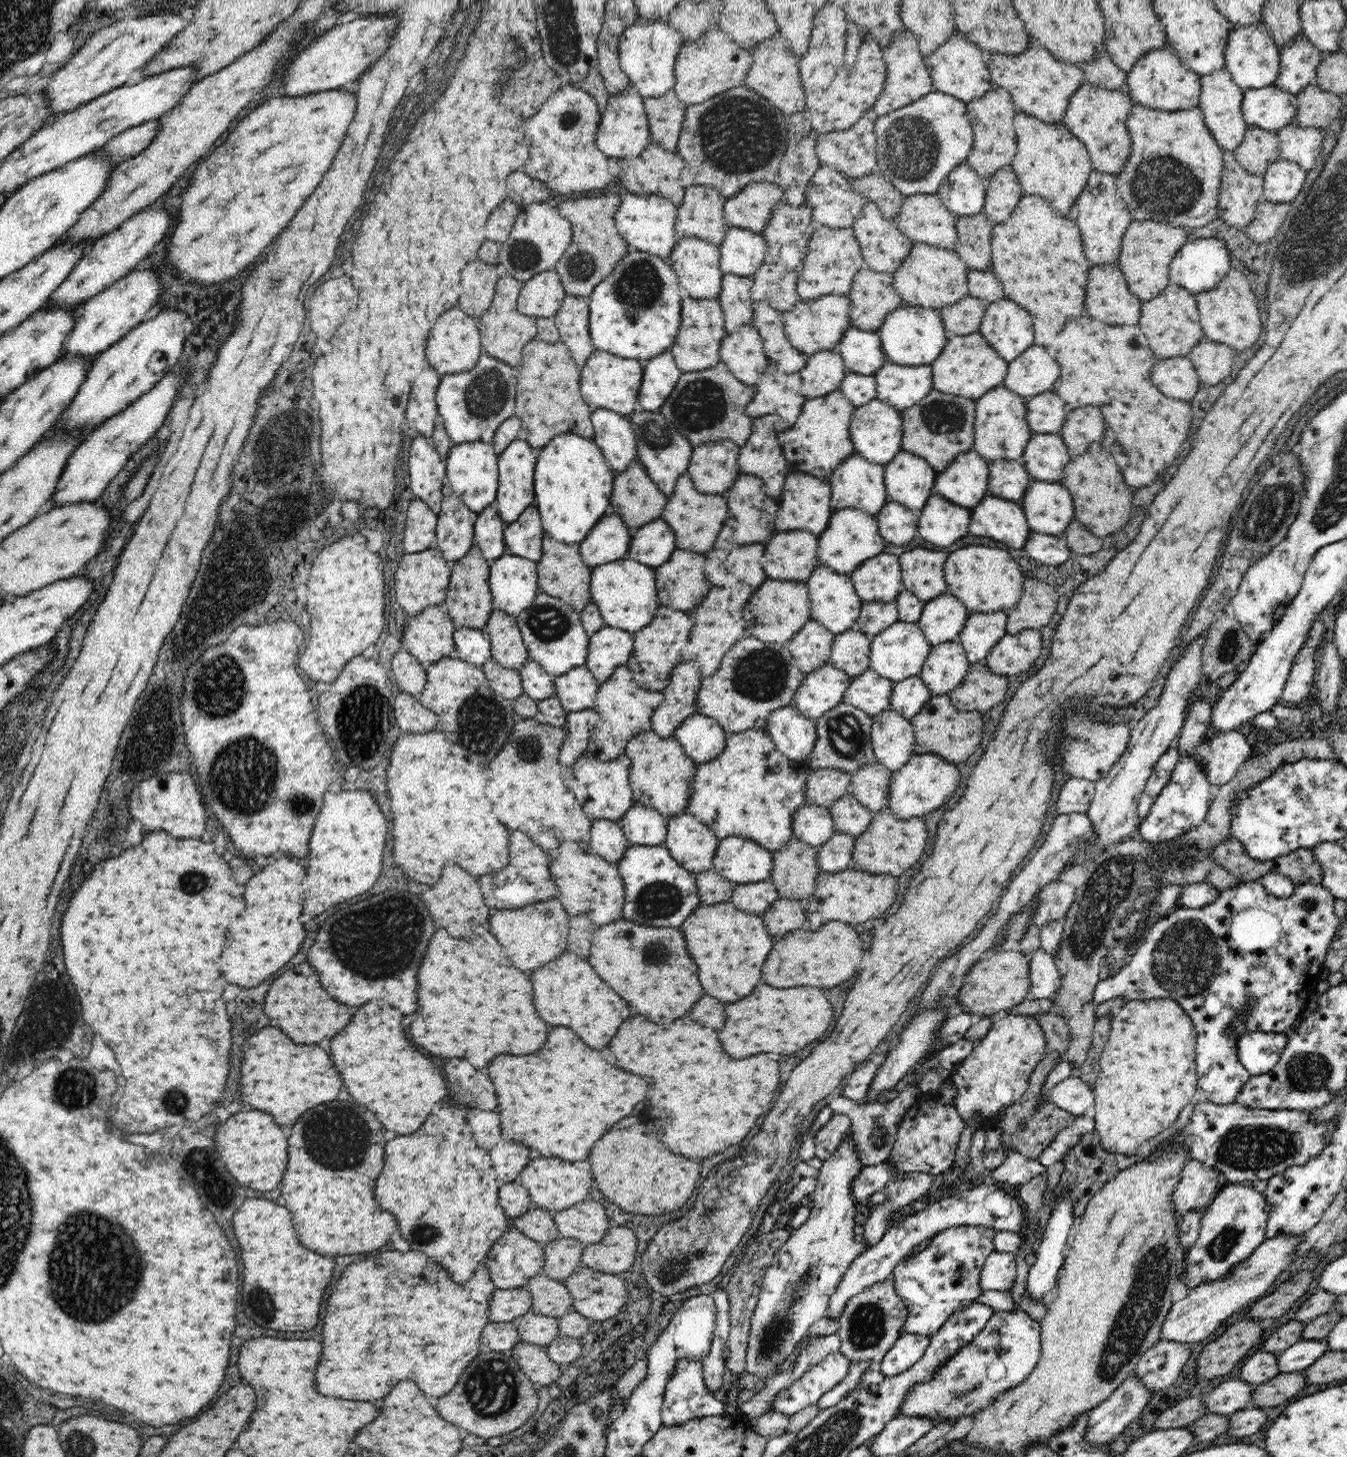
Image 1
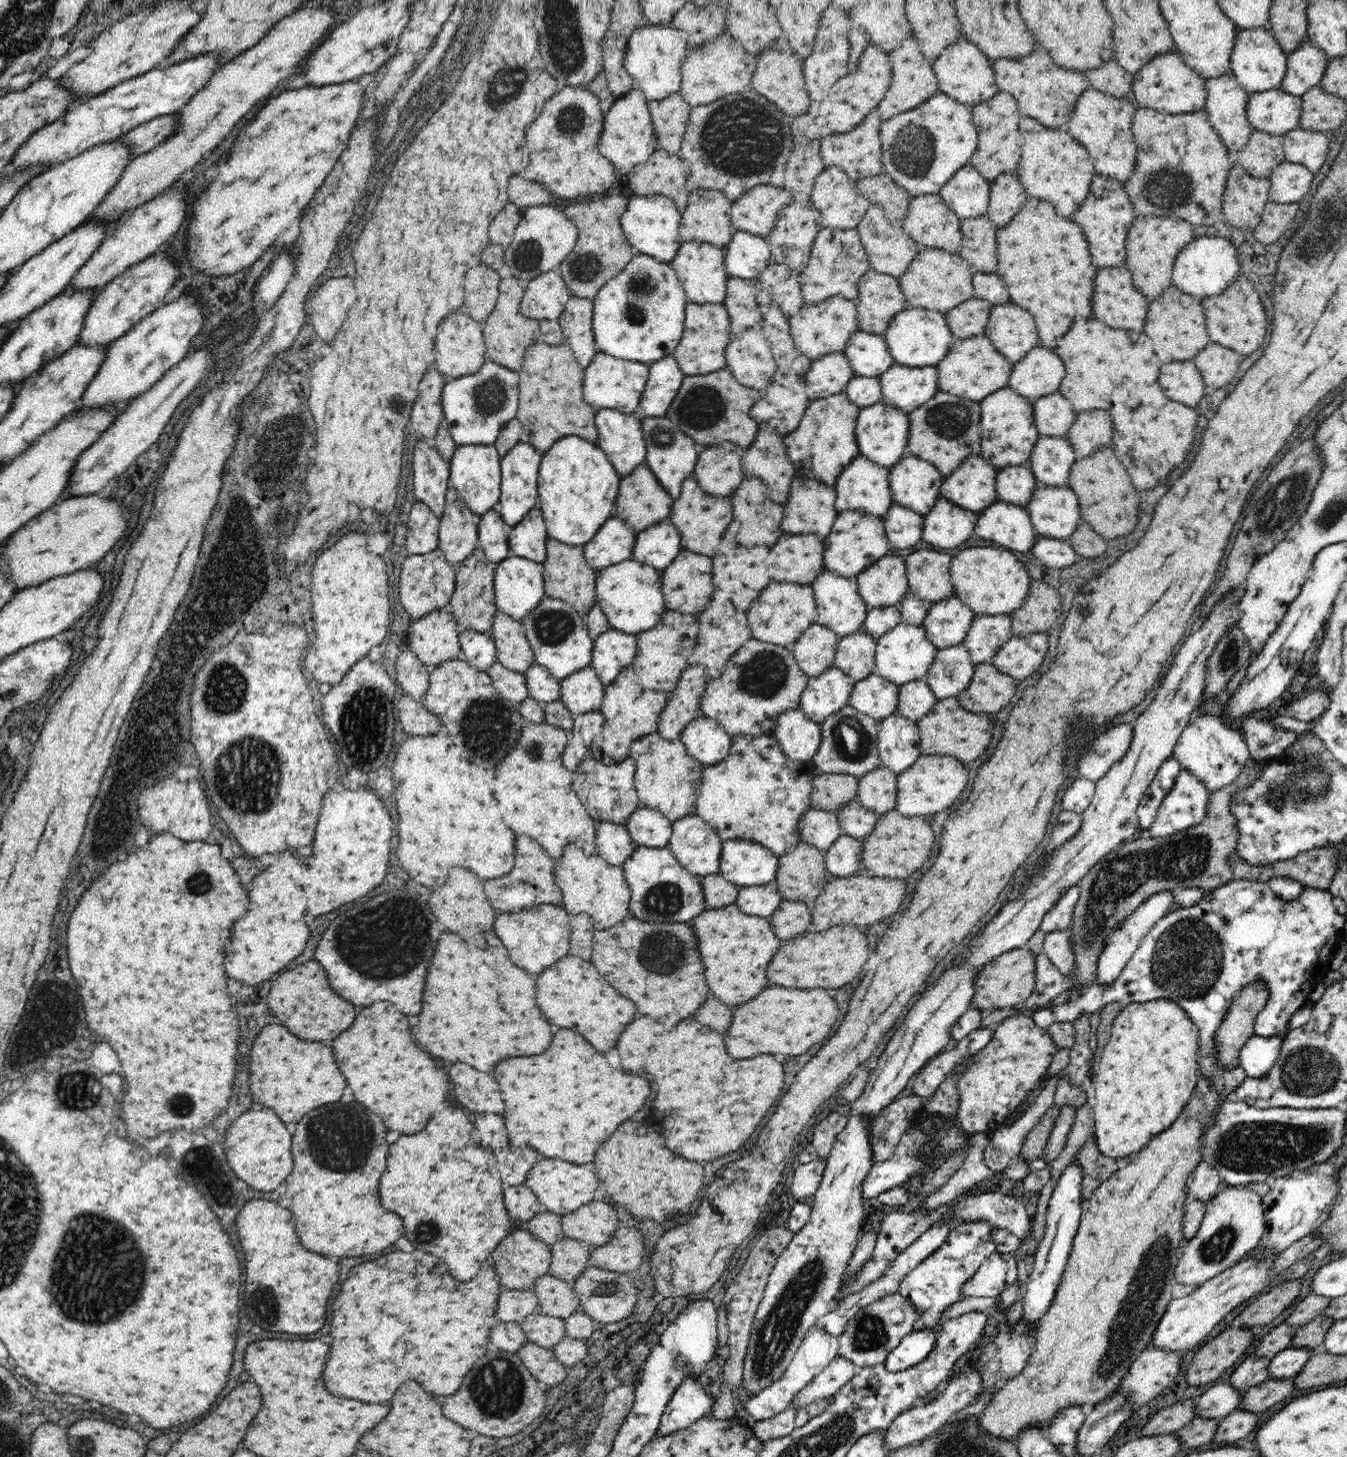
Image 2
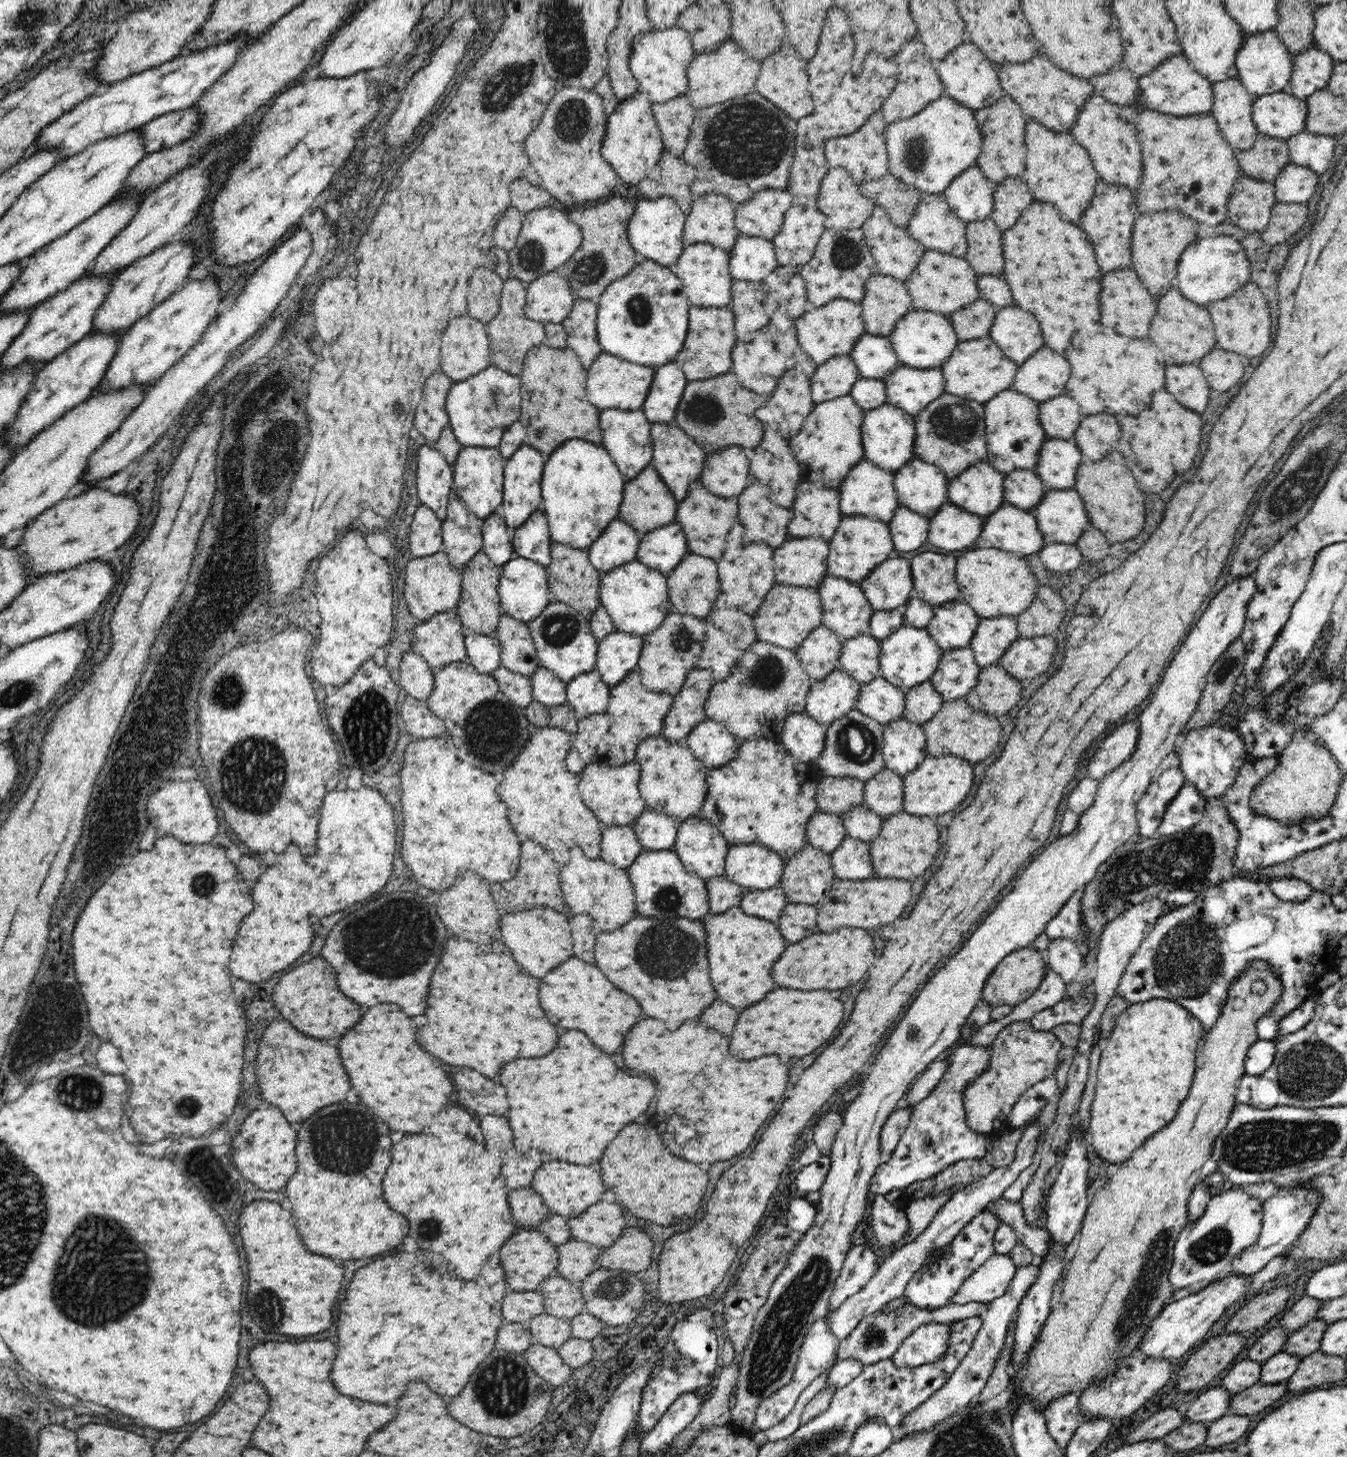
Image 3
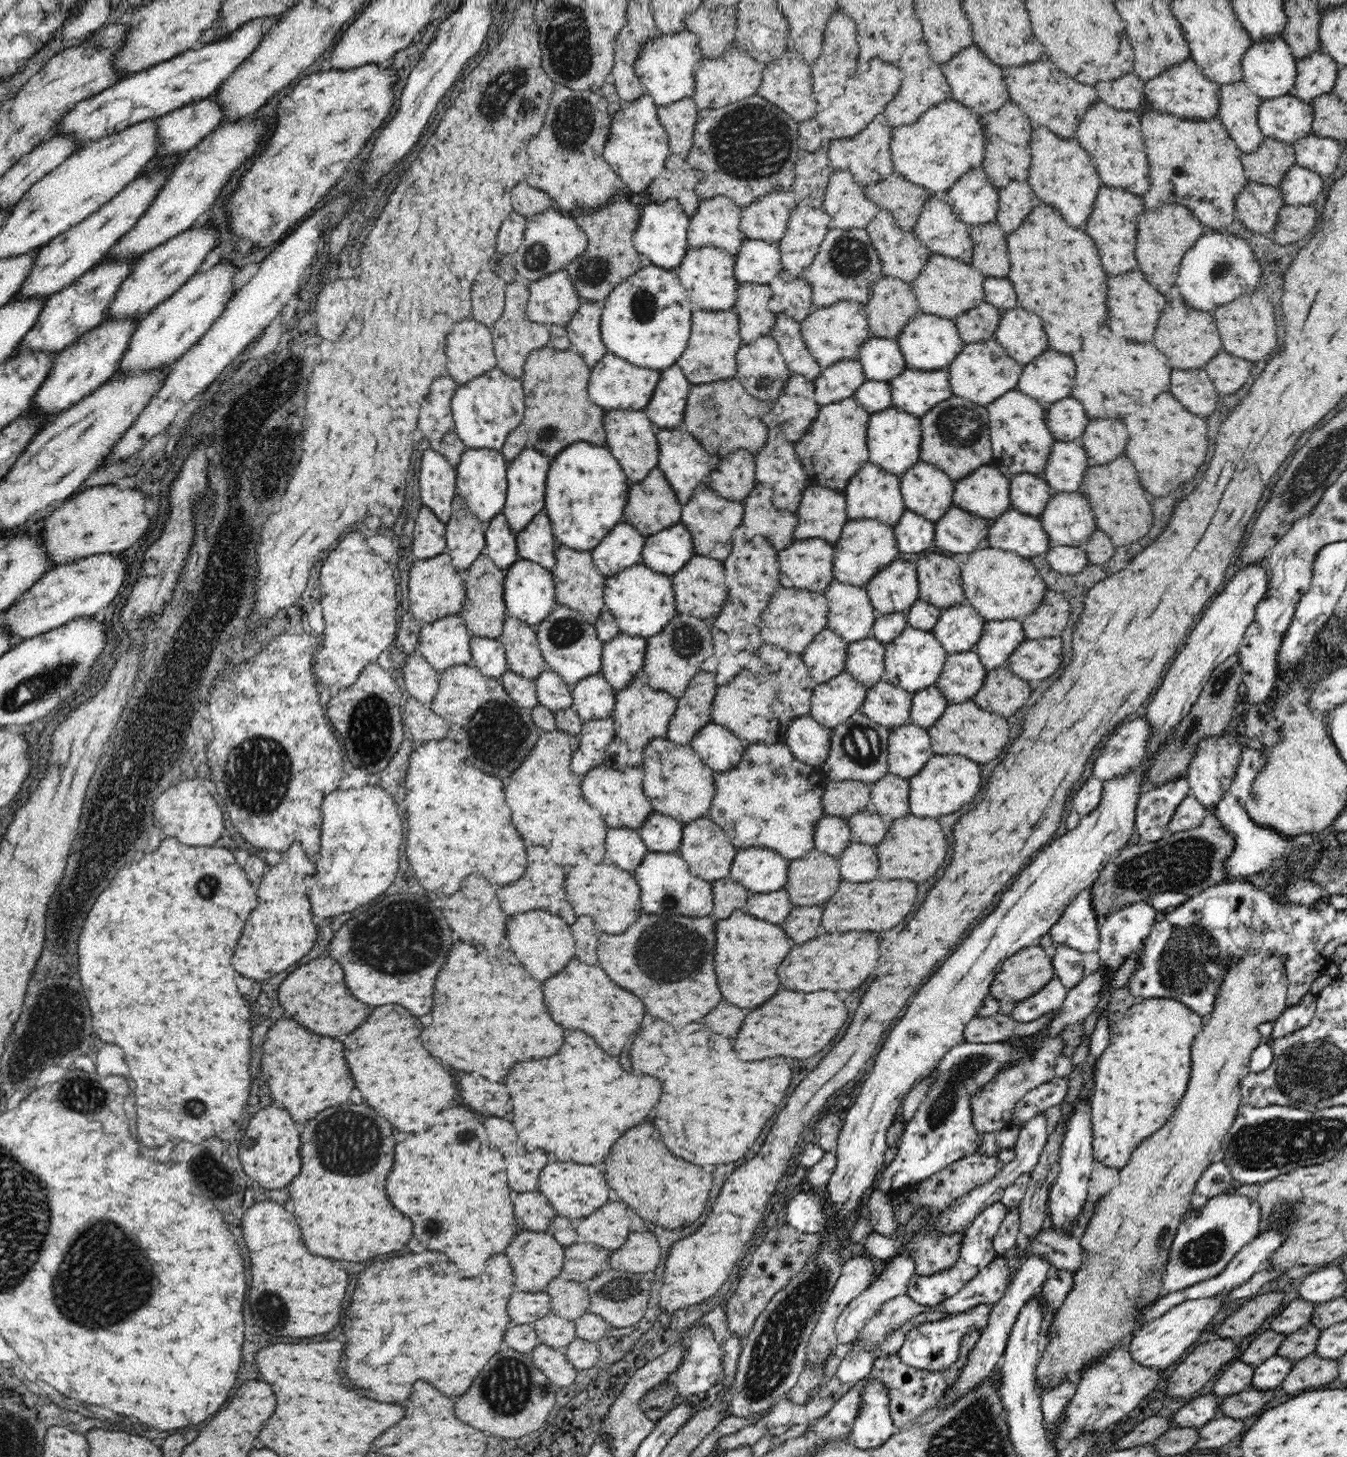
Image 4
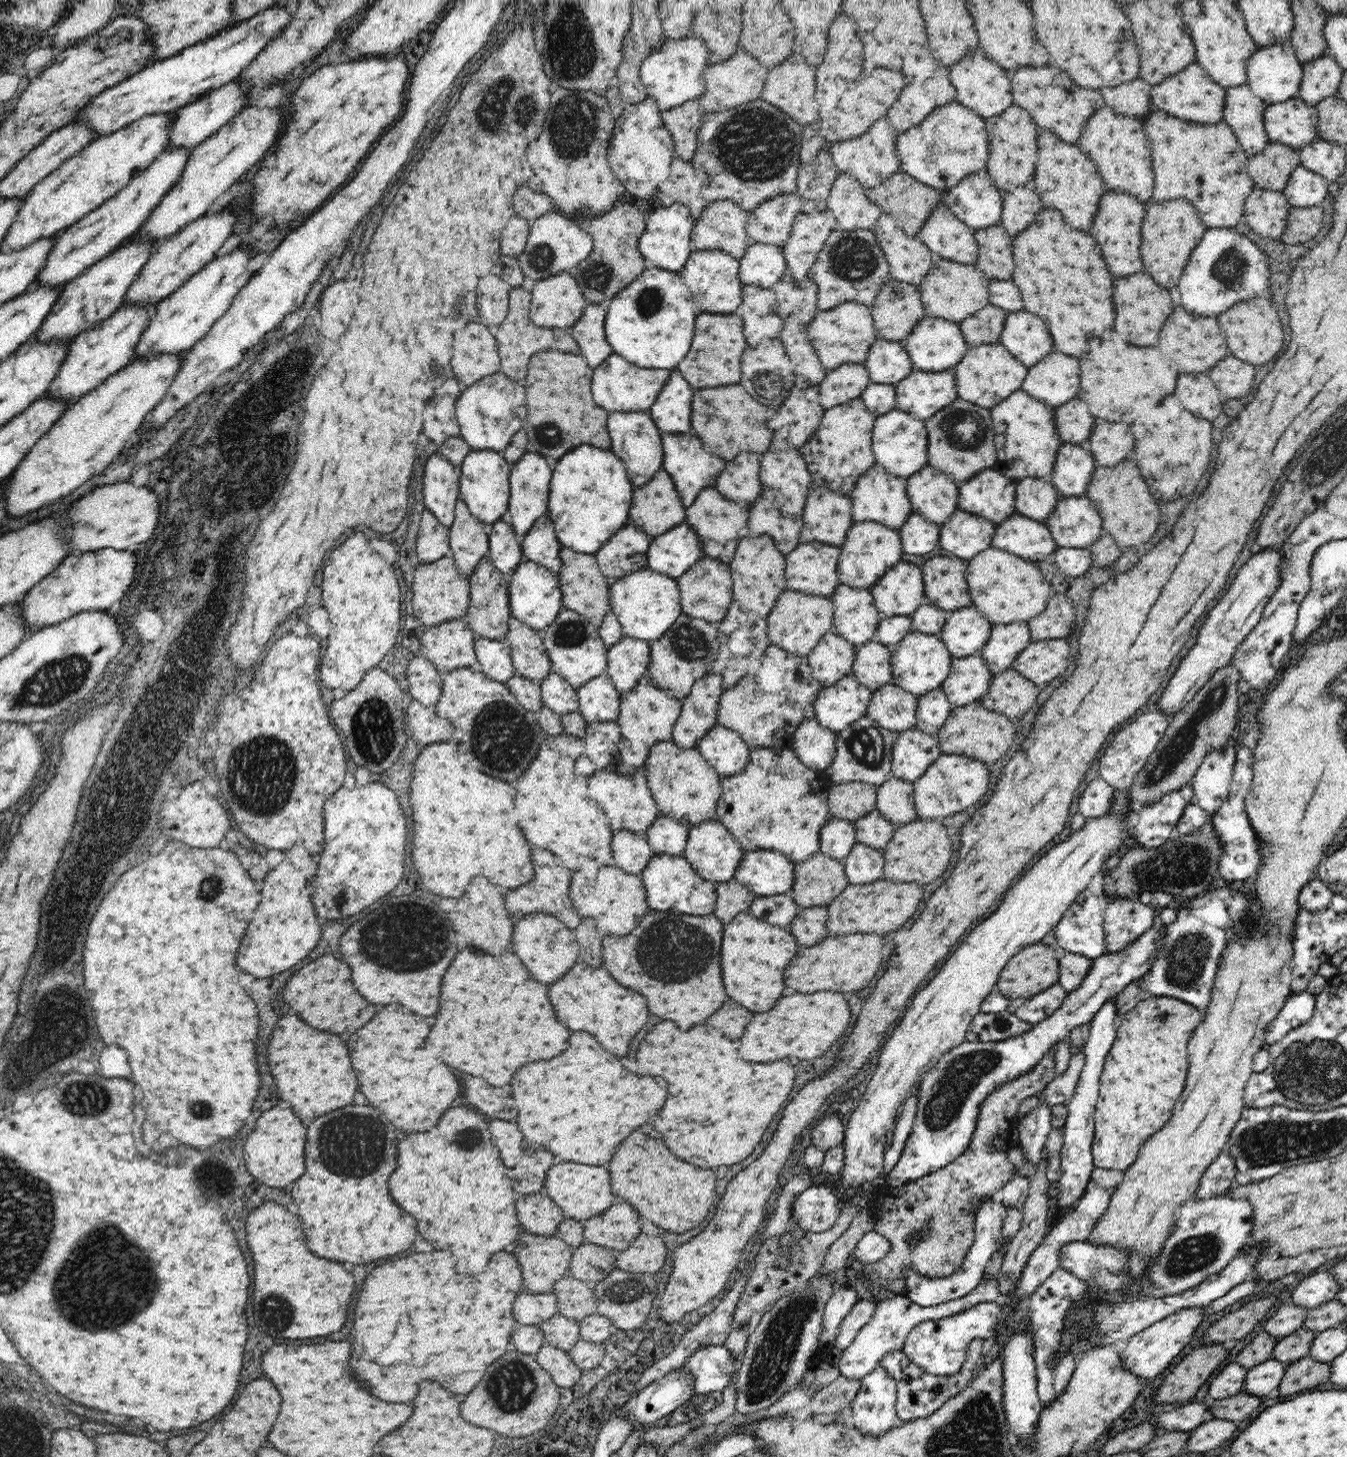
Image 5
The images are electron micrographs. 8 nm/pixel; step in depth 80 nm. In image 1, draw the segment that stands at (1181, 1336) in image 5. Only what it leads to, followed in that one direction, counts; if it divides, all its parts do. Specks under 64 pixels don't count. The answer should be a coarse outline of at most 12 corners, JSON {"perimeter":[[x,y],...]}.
{"perimeter":[[1302,1237],[1265,1239],[1173,1302],[1159,1340],[1192,1345],[1270,1290]]}

